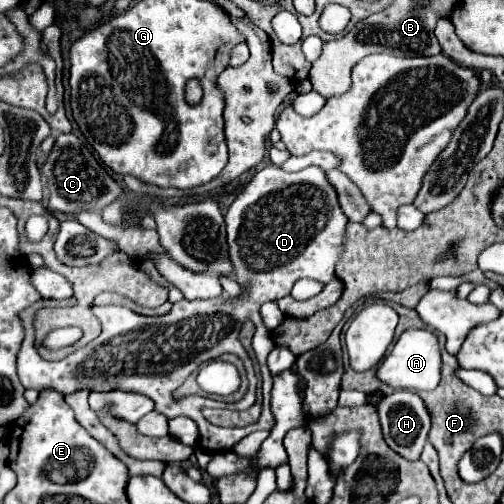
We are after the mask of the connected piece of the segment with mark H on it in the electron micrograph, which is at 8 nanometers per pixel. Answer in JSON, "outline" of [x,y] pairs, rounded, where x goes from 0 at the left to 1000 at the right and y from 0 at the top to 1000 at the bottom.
{"outline":[[[784,776],[780,784],[768,784],[756,796],[748,796],[748,823],[752,823],[760,871],[768,875],[768,883],[804,911],[815,911],[815,915],[831,911],[835,891],[847,879],[847,859],[855,843],[851,823],[843,815],[843,800],[831,792],[831,784],[815,776]]]}

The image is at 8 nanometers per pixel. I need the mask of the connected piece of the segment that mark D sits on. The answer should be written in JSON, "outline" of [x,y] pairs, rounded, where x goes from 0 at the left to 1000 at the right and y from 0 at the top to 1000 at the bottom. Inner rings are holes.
{"outline":[[[550,327],[522,331],[498,363],[470,387],[462,407],[446,423],[454,506],[466,530],[466,554],[486,569],[486,581],[470,593],[450,593],[431,621],[415,625],[407,597],[351,597],[339,617],[315,629],[272,625],[252,609],[236,605],[185,605],[185,625],[200,637],[200,665],[173,681],[165,692],[133,704],[121,716],[89,716],[69,692],[69,649],[65,633],[85,605],[149,605],[149,593],[85,593],[42,621],[50,645],[50,677],[34,708],[34,740],[50,772],[105,772],[125,784],[145,776],[224,776],[244,772],[256,780],[280,780],[308,800],[308,815],[327,827],[367,823],[383,831],[395,847],[395,887],[415,899],[454,895],[486,863],[510,851],[538,851],[546,827],[538,819],[538,748],[522,744],[522,819],[506,843],[478,851],[427,847],[403,825],[403,808],[433,794],[399,786],[371,786],[359,796],[339,792],[339,780],[371,752],[403,712],[427,712],[442,700],[466,700],[482,692],[474,681],[474,657],[486,637],[518,649],[514,609],[530,597],[550,597],[573,585],[577,569],[593,554],[625,554],[633,562],[653,562],[665,550],[665,522],[673,518],[685,490],[685,454],[692,435],[685,431],[669,383],[653,359],[645,359],[645,339],[633,331],[609,331],[589,343],[569,343]]]}

